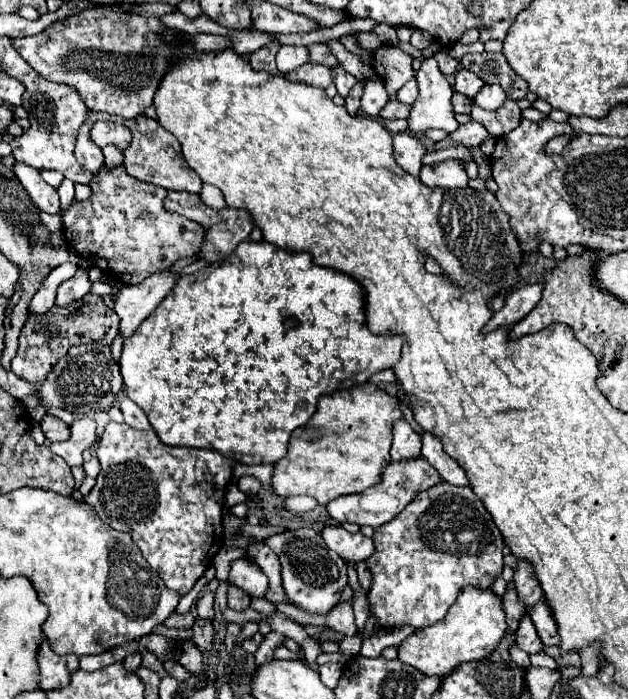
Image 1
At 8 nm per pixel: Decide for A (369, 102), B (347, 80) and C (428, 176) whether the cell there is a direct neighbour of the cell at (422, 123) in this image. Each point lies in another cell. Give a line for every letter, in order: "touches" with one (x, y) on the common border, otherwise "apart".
A: apart
B: apart
C: apart

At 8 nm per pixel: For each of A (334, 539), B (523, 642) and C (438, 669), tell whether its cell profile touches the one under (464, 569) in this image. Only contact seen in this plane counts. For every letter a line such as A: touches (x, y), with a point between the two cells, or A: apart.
A: touches (372, 552)
B: apart
C: touches (453, 603)

